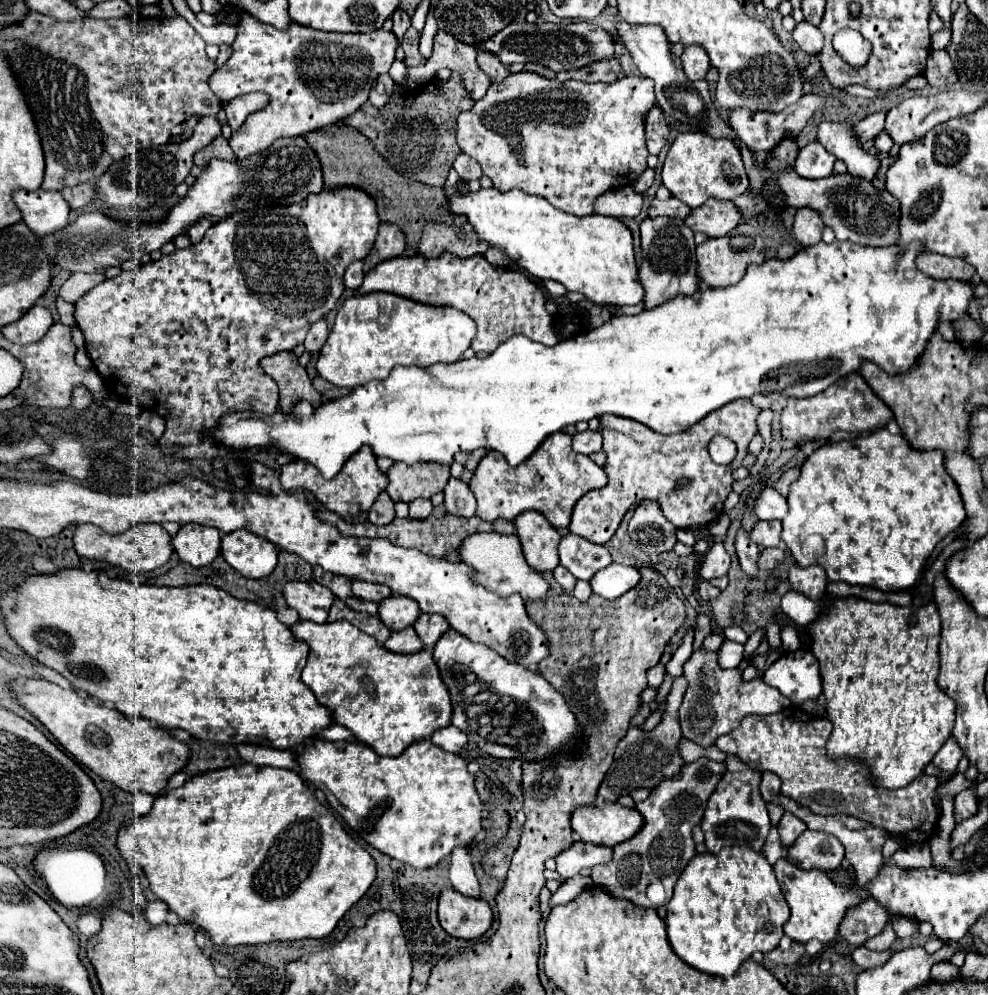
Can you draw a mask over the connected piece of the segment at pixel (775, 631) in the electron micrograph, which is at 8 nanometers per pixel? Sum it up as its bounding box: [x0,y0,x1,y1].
[766,623,782,649]

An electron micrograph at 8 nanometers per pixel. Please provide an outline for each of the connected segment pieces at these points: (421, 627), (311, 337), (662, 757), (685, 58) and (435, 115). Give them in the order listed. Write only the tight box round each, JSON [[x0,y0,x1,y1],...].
[[414,614,448,648],[304,320,328,352],[598,676,688,802],[680,44,710,80],[344,72,474,186]]

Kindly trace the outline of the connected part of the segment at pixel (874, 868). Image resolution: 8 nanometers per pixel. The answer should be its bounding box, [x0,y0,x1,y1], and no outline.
[760,772,890,888]

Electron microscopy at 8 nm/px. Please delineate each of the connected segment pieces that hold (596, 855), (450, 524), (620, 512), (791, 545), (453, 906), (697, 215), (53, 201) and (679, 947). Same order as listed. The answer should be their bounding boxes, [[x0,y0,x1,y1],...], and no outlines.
[[556,842,614,878],[318,506,514,558],[568,398,760,544],[782,428,966,592],[438,888,492,938],[684,198,742,238],[14,190,70,238],[666,848,790,978]]

